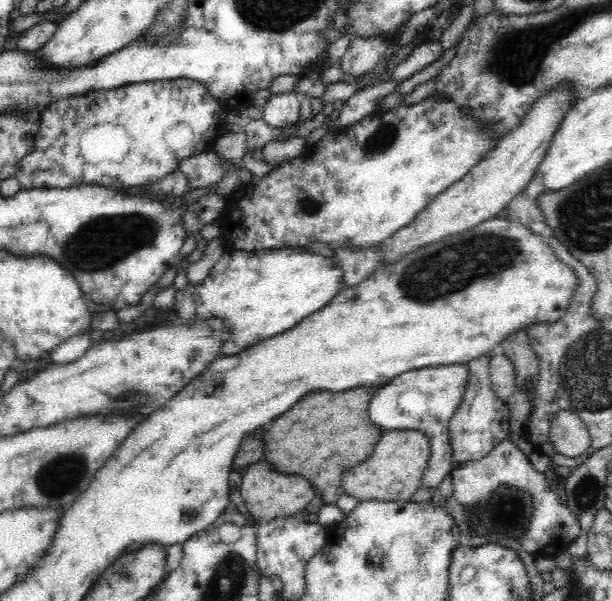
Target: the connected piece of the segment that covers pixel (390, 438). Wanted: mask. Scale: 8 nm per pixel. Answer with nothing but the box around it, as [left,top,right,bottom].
[342,430,431,502]

